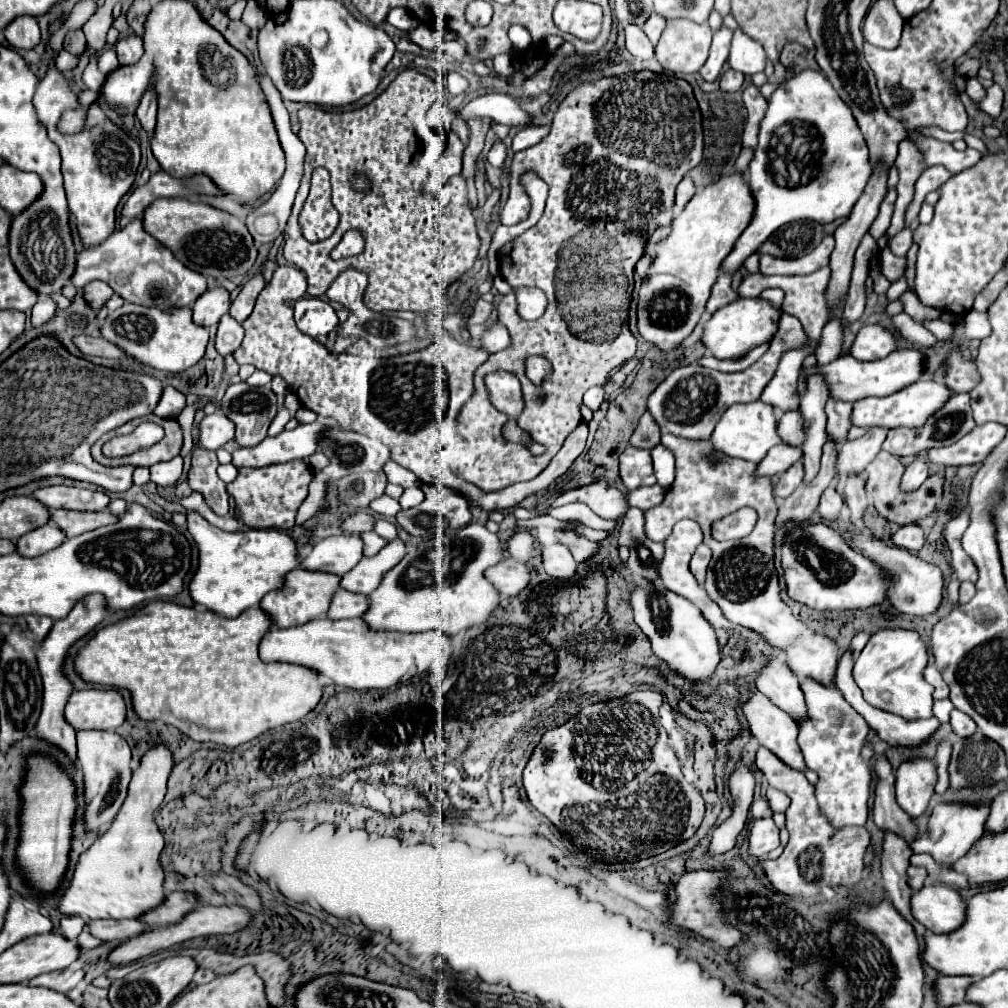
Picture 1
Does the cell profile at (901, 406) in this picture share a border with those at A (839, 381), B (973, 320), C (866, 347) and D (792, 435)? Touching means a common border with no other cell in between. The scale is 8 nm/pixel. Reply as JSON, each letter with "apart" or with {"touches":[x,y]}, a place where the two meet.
{"A":{"touches":[887,394]},"B":"apart","C":"apart","D":"apart"}

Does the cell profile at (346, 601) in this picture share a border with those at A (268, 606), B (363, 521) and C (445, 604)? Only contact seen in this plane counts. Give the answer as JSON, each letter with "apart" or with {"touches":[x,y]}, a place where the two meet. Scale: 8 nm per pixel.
{"A":{"touches":[329,602]},"B":"apart","C":{"touches":[367,605]}}

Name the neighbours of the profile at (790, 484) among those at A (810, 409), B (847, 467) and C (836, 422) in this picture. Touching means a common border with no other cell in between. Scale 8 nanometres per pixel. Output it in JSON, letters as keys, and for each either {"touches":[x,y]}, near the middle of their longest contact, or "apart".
{"A":{"touches":[803,472]},"B":"apart","C":"apart"}

